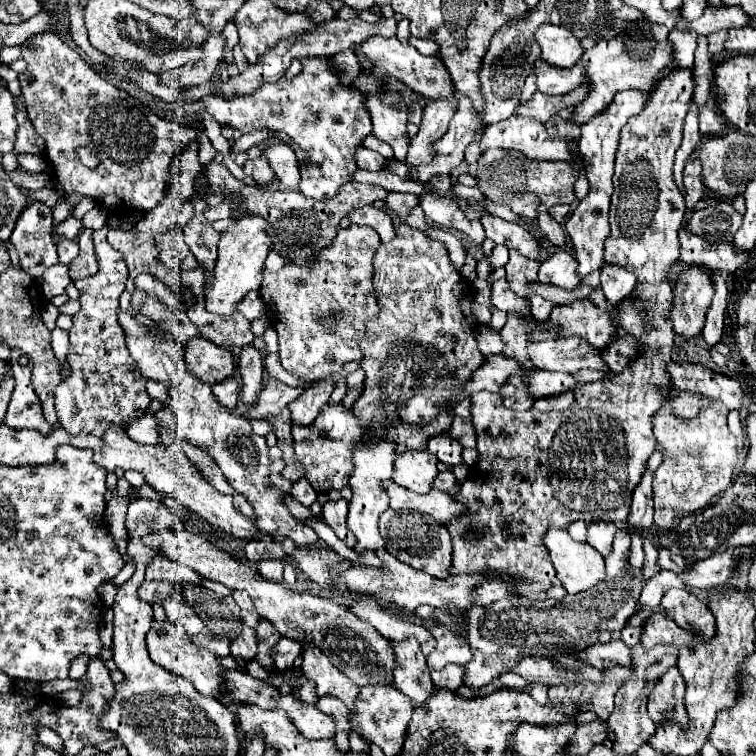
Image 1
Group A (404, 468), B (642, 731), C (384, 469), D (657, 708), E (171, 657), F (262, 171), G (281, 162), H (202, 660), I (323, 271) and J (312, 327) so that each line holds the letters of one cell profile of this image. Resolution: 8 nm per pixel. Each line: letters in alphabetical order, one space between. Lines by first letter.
A
B
C
D
E H
F
G
I J

